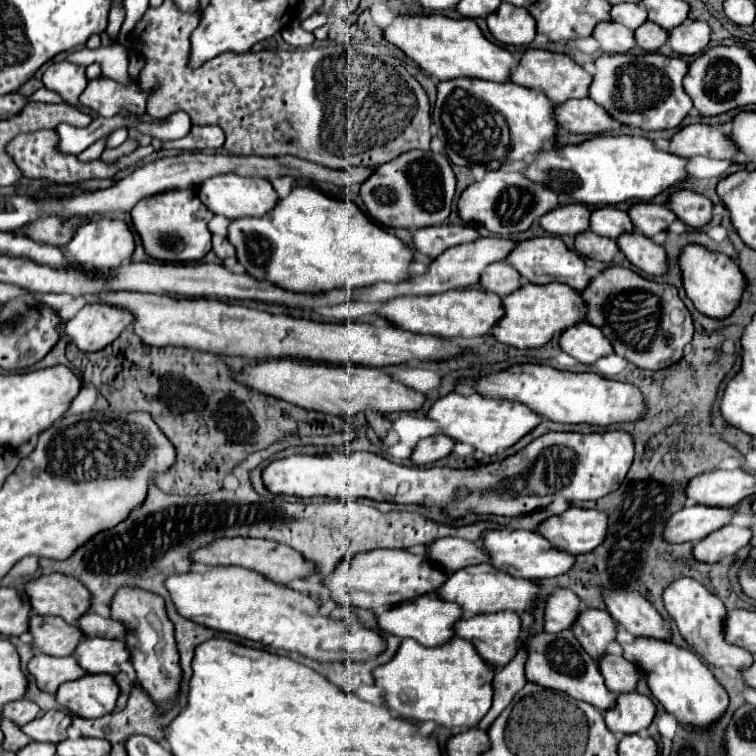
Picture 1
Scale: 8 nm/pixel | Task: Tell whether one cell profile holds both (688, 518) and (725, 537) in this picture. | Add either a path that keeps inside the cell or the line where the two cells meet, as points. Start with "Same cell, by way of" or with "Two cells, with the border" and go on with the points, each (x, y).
Two cells, with the border (694, 543), (706, 539), (706, 536), (709, 536), (712, 532), (720, 530), (720, 528), (723, 528), (724, 526), (727, 526), (728, 524), (734, 522)

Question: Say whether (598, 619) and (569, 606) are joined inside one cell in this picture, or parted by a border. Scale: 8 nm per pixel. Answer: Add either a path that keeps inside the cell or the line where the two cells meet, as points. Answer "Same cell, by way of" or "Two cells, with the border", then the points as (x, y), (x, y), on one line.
Two cells, with the border (572, 629), (572, 626), (578, 621), (578, 618), (580, 617), (580, 612), (583, 612), (584, 608)

